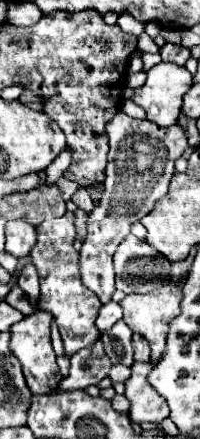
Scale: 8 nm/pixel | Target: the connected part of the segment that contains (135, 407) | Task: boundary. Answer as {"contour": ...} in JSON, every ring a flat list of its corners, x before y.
{"contour":[[133,363,131,377,125,381,125,397,129,399,129,417,133,423,159,423,169,417,167,401,147,383,153,365]]}

